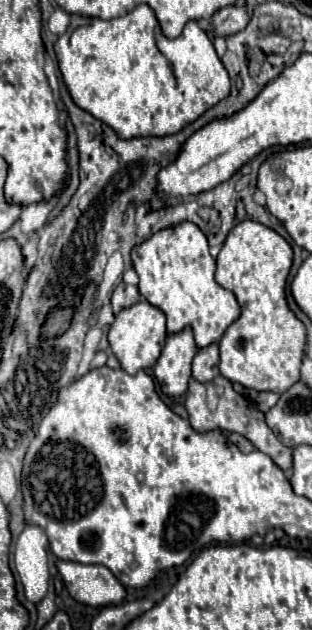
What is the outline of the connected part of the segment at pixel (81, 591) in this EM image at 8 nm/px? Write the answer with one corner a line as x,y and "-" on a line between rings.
58,561
58,573
62,575
68,593
86,605
104,607
116,605
126,597
126,589
104,565
84,565
76,561

